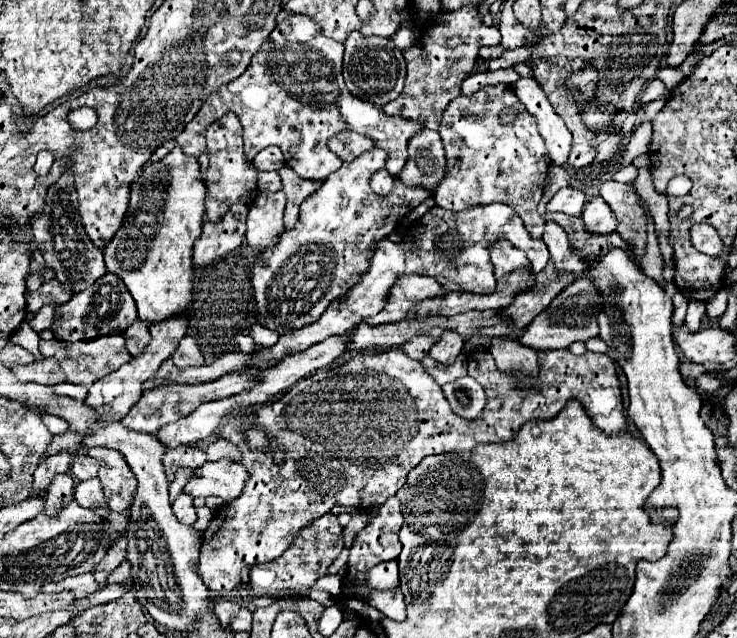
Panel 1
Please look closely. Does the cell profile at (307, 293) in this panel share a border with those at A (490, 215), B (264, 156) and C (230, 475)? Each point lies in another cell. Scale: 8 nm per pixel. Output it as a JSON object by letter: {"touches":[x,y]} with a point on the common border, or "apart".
{"A":{"touches":[344,297]},"B":"apart","C":"apart"}

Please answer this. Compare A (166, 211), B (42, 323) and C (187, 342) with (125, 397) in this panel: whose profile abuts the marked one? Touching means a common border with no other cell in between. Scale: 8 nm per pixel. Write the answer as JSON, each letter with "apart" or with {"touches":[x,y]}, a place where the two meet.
{"A":{"touches":[167,318]},"B":"apart","C":{"touches":[176,345]}}

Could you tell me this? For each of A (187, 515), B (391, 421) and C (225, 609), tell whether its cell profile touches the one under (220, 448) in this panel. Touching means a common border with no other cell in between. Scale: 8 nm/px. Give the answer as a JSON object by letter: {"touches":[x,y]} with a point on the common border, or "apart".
{"A":"apart","B":{"touches":[235,445]},"C":"apart"}

